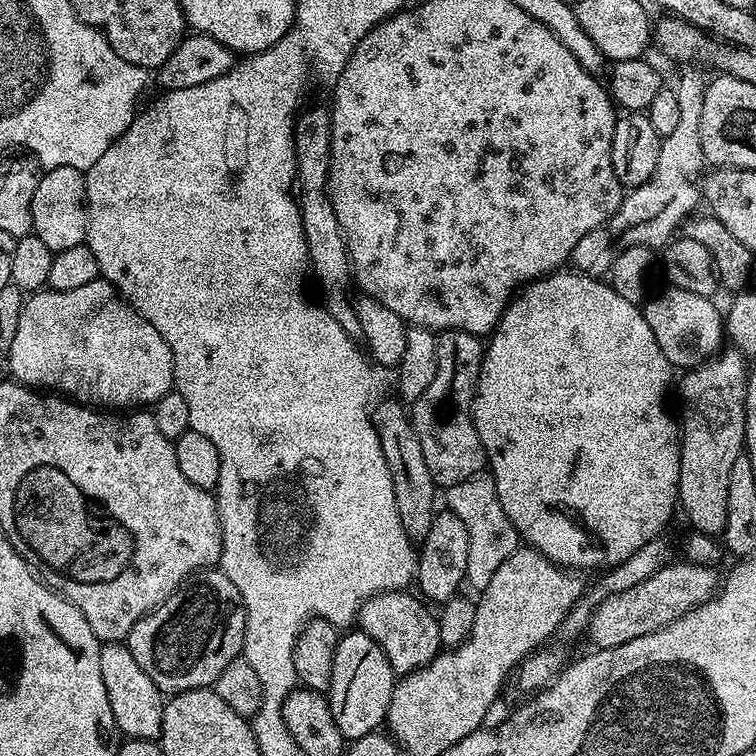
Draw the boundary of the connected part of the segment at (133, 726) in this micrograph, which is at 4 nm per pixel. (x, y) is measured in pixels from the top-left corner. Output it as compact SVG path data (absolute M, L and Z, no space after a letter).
M101 643L98 667L102 670L102 682L106 685L106 698L110 698L110 710L114 710L114 722L120 727L121 733L130 740L156 740L162 730L162 714L166 696L150 678L150 674L146 674L146 670L142 670L142 666L134 662L134 654L130 654L127 643Z

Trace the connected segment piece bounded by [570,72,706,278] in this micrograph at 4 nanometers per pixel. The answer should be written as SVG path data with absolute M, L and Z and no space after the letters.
M688 72L680 81L675 81L674 87L682 118L676 129L661 139L658 166L651 180L631 189L621 202L620 211L615 212L604 227L590 230L590 234L578 238L578 246L574 246L571 263L574 262L573 267L586 276L605 277L612 269L614 258L624 248L646 246L653 250L663 249L677 235L681 225L697 211L696 203L701 203L700 183L706 172L702 154L702 102L706 80L696 72Z

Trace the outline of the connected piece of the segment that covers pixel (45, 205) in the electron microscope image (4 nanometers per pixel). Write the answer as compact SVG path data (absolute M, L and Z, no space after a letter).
M58 166L49 168L41 175L34 190L32 203L32 230L42 238L52 253L70 250L70 246L85 243L88 238L88 199L84 185L85 173L78 168Z

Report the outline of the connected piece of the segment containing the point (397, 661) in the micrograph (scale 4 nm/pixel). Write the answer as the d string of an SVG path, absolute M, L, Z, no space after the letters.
M380 592L362 605L358 617L359 631L374 638L374 642L382 646L397 677L407 676L409 672L424 668L442 650L439 619L419 595L411 596L409 592Z

